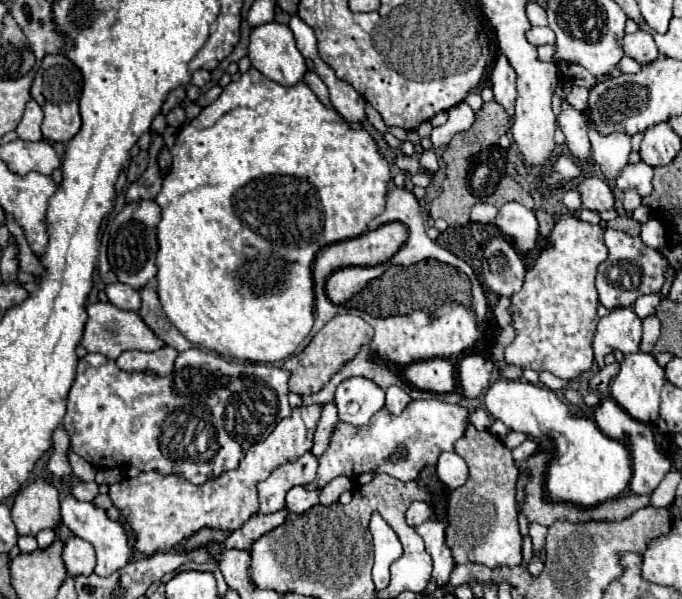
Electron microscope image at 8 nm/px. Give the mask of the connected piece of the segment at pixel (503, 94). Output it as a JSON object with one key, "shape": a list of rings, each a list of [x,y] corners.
{"shape":[[[498,55],[492,73],[490,73],[490,81],[492,81],[492,91],[494,91],[494,99],[510,113],[514,115],[514,101],[516,101],[516,75],[514,69],[510,67],[508,59],[504,55]]]}

